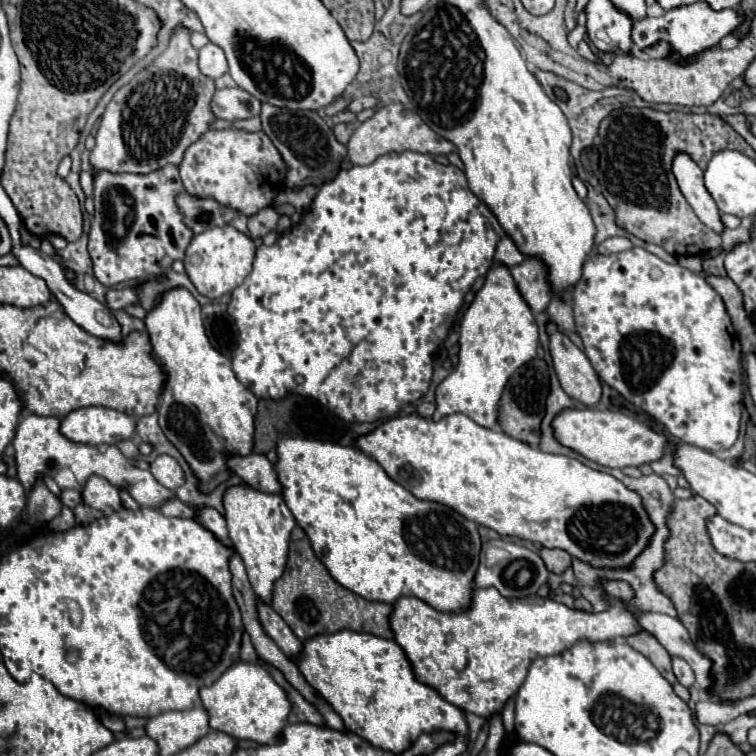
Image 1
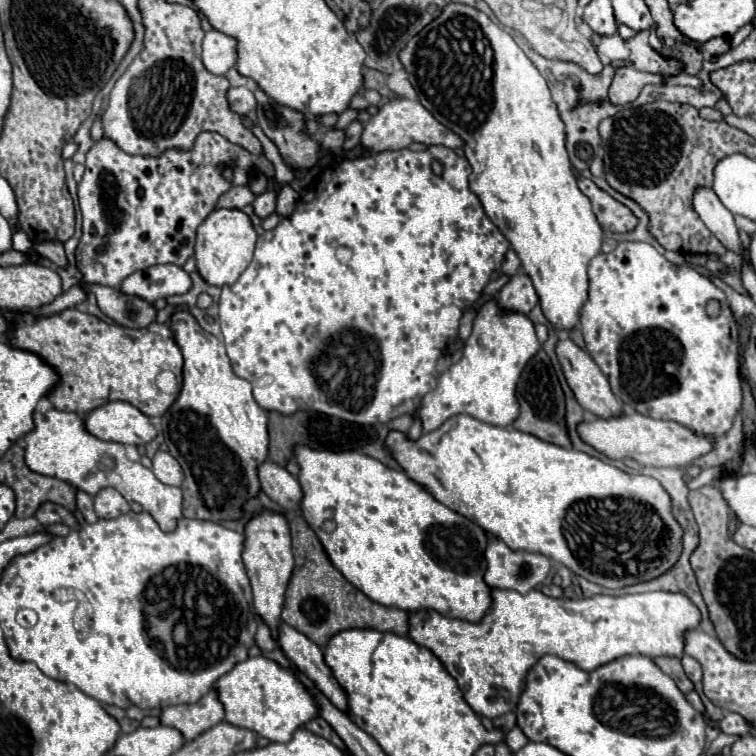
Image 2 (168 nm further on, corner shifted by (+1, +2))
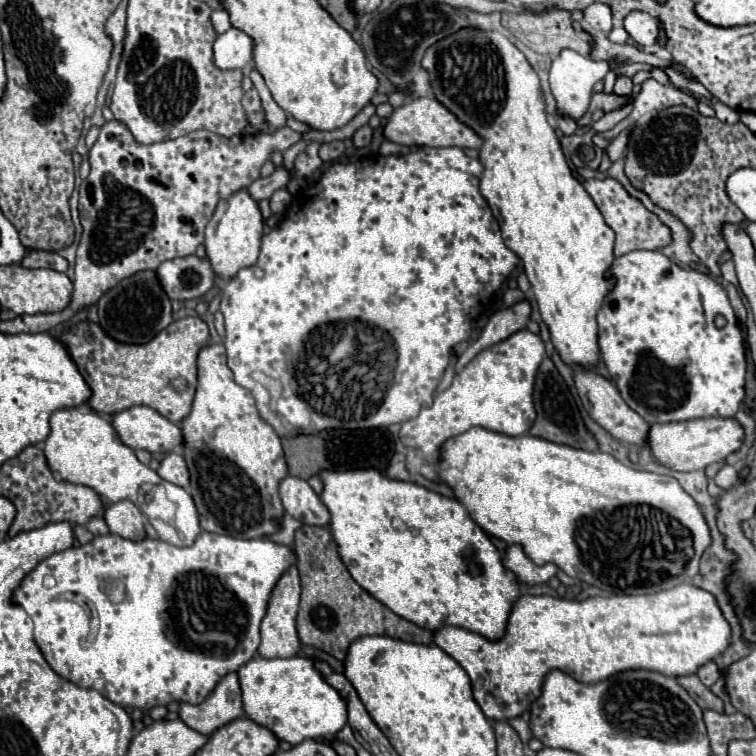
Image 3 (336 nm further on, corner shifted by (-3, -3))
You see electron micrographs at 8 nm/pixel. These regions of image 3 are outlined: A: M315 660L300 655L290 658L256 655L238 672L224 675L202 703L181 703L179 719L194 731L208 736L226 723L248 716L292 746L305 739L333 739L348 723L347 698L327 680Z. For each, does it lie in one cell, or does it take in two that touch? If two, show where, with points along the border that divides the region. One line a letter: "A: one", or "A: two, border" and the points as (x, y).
A: two, border (238, 672), (241, 701), (245, 715)

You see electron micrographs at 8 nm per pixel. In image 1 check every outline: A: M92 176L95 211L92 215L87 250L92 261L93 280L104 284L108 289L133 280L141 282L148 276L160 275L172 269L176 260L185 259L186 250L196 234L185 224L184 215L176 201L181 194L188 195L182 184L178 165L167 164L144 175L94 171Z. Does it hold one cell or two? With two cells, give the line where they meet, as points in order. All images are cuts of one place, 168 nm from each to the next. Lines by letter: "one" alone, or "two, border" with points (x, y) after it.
A: one

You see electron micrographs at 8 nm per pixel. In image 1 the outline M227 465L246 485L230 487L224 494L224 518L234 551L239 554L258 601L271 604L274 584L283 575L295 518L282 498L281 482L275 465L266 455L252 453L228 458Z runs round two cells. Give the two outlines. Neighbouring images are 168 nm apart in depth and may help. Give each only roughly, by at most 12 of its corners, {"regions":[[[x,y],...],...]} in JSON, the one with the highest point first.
{"regions":[[[266,455],[228,458],[246,485],[282,495],[277,470]],[[224,494],[224,518],[258,601],[271,604],[295,518],[278,494]]]}

